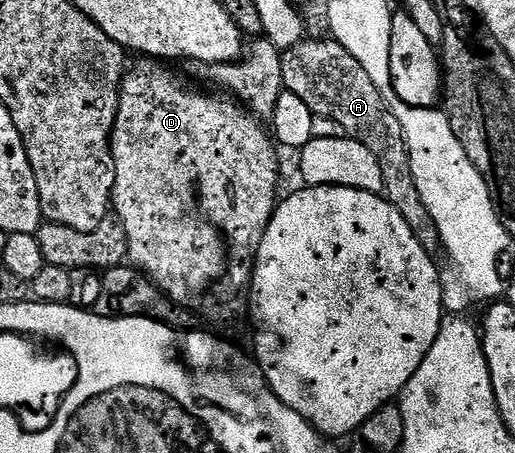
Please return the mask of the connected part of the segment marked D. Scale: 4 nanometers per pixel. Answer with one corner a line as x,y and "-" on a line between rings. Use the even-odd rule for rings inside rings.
140,62
136,69
129,71
125,75
123,85
120,90
120,105
118,106
118,114
116,115
116,121
114,122
114,130
112,131
112,157
114,158
114,170
116,171
116,177
114,178
114,190
112,191
112,208
114,209
115,219
120,223
121,226
126,230
126,242
128,243
128,258
127,263
133,268
139,268
140,271
144,272
149,276
151,280
163,290
166,295
170,297
175,304
180,304
184,308
191,308
193,312
199,314
201,317
204,316
212,324
225,324
226,327
232,328
235,324
240,324
250,312
250,289
252,286
252,269
256,267
256,255
258,250
262,246
262,238
266,234
268,224
272,220
272,214
276,210
278,203
278,195
276,196
276,187
280,184
280,160
276,157
278,153
277,145
274,143
273,137
270,135
269,129
264,128
259,119
253,116
239,100
233,98
228,94
216,94
220,96
203,96
200,92
184,92
184,84
171,72
171,67
165,66
160,62

